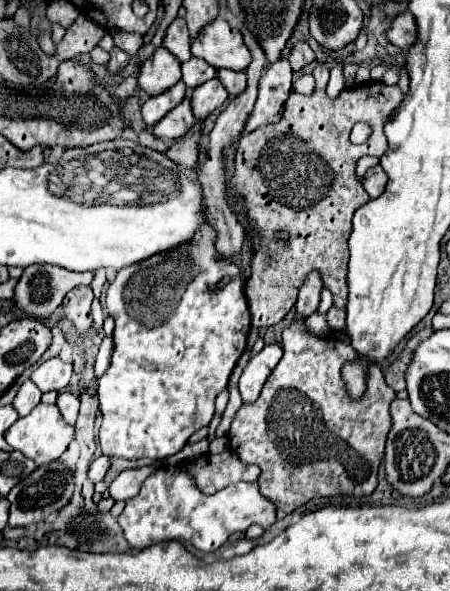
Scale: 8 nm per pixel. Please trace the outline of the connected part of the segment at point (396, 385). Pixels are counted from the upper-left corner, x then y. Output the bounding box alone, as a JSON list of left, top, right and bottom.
[383,327,433,391]

